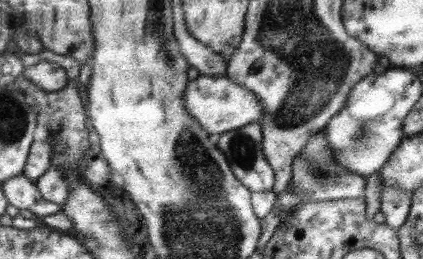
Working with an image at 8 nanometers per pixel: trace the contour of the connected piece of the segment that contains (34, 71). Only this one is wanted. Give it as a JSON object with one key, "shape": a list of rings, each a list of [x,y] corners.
{"shape":[[[40,60],[35,65],[25,67],[22,76],[32,84],[48,91],[60,91],[69,83],[64,69],[56,63]]]}

